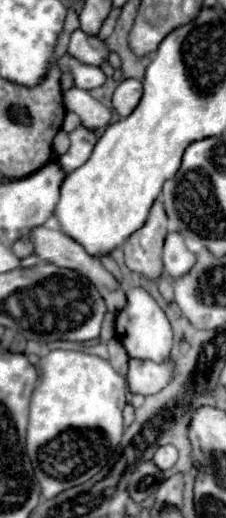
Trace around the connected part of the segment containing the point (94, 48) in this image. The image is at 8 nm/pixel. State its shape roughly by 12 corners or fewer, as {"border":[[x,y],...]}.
{"border":[[82,29],[70,35],[68,55],[84,65],[100,65],[108,47]]}

